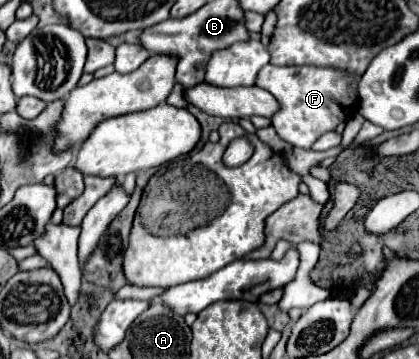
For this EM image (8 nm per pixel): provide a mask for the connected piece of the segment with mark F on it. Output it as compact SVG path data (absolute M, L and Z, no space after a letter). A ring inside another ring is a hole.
M267 64L257 78L257 86L271 92L281 104L281 110L271 120L277 136L297 148L311 148L323 132L335 130L341 120L347 120L357 104L357 82L359 76L349 76L333 68L273 64Z

